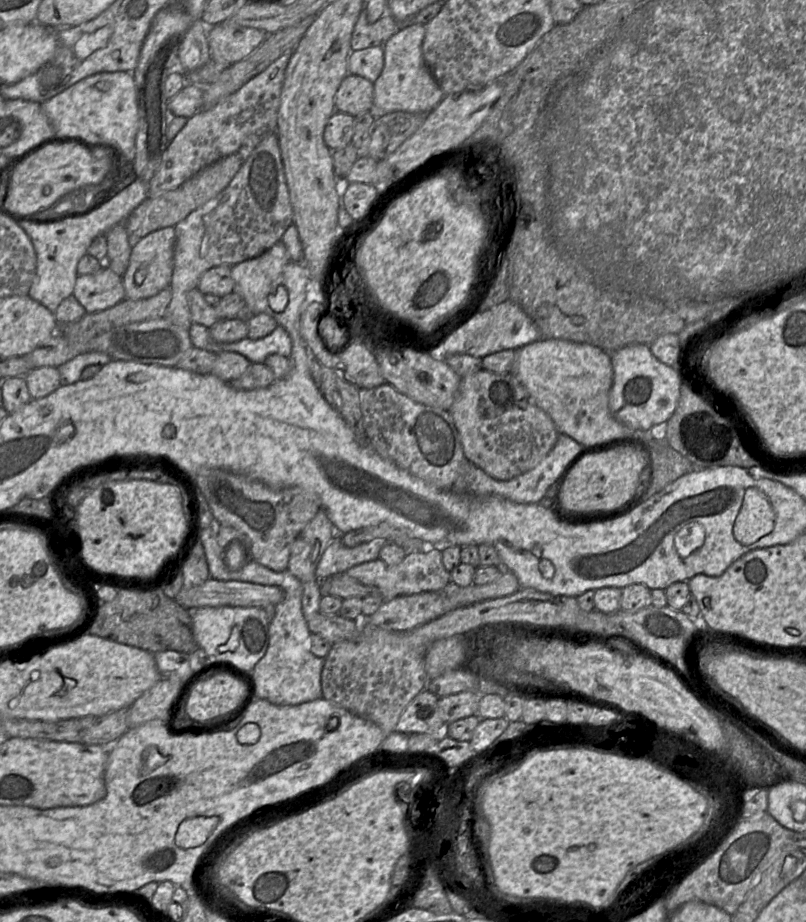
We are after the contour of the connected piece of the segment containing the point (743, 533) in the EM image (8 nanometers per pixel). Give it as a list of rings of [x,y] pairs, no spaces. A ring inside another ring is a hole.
[[[749,488],[734,523],[735,539],[750,544],[768,534],[775,526],[775,514],[768,498],[755,488]]]

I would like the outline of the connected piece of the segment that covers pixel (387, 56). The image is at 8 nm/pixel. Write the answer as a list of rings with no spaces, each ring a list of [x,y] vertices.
[[[415,24],[400,30],[384,44],[384,68],[374,82],[374,112],[377,116],[394,111],[431,112],[445,94],[425,62],[422,45],[426,26]]]

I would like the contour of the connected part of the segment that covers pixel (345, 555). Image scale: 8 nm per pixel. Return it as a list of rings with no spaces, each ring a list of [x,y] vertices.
[[[336,535],[324,551],[316,568],[318,580],[327,579],[335,574],[345,573],[350,568],[379,558],[381,548],[392,543],[383,538],[373,539],[356,547],[348,548]]]

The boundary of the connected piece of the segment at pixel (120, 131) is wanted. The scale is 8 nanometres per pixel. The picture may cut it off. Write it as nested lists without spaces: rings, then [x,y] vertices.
[[[101,72],[86,77],[56,96],[41,104],[55,133],[51,136],[79,136],[92,142],[107,142],[115,145],[126,159],[132,163],[135,157],[136,135],[139,127],[139,114],[135,81],[132,72]]]

